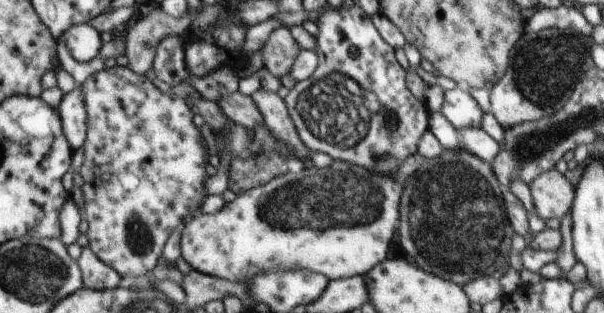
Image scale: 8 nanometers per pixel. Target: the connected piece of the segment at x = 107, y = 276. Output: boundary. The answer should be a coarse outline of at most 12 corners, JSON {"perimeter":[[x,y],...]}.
{"perimeter":[[85,226],[76,242],[85,286],[99,291],[123,284],[89,245]]}

